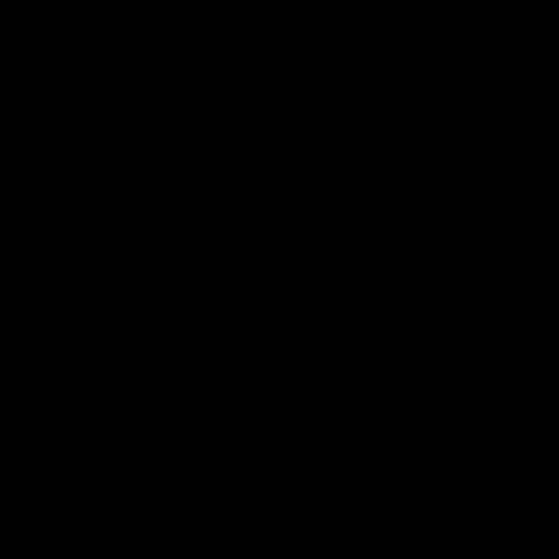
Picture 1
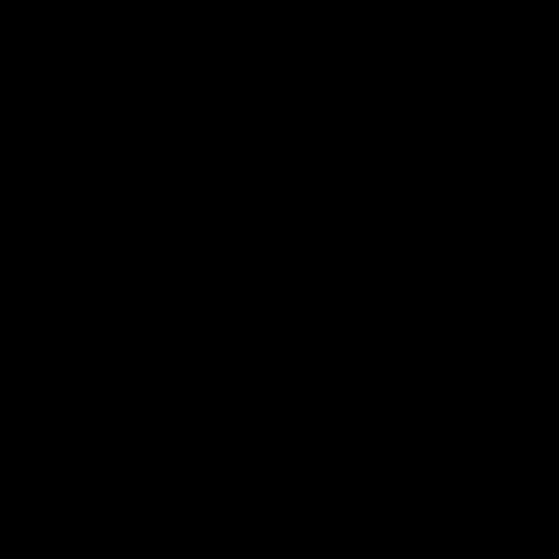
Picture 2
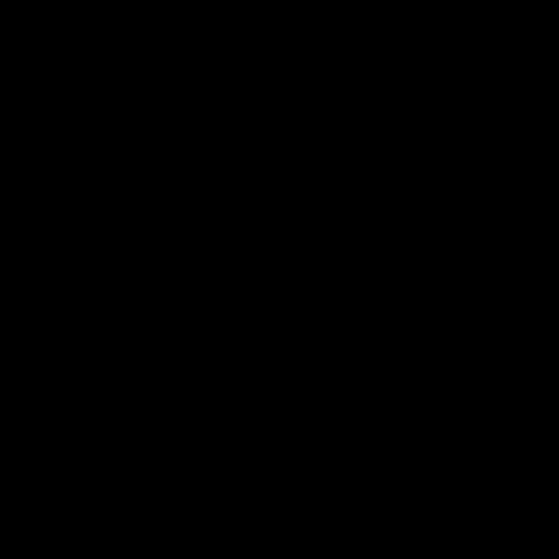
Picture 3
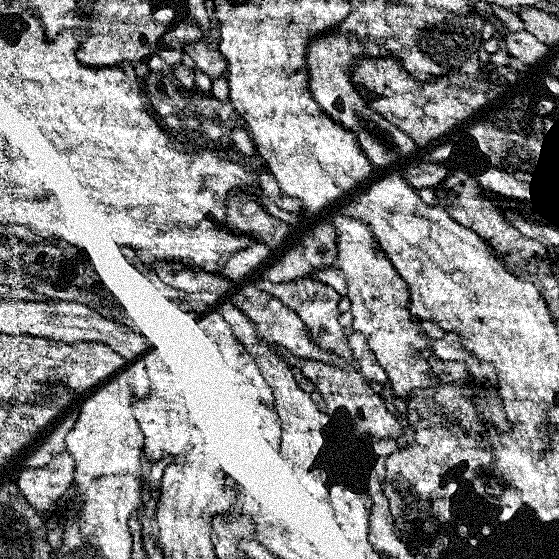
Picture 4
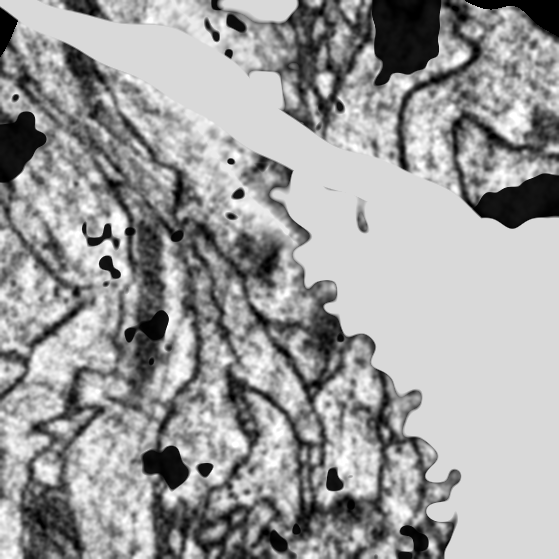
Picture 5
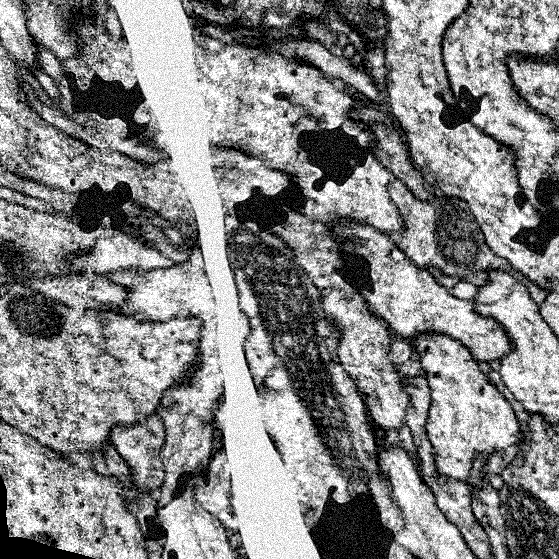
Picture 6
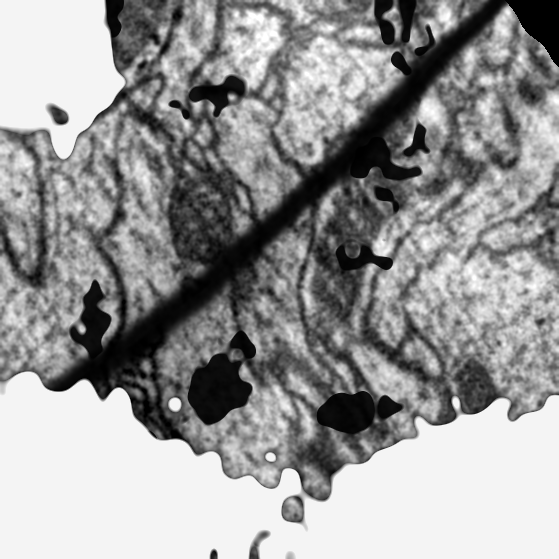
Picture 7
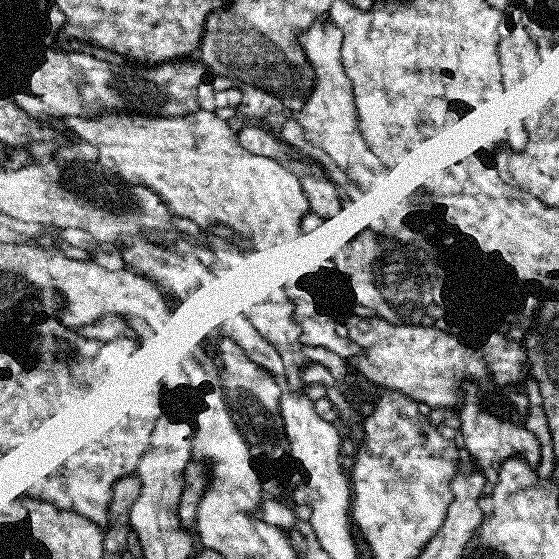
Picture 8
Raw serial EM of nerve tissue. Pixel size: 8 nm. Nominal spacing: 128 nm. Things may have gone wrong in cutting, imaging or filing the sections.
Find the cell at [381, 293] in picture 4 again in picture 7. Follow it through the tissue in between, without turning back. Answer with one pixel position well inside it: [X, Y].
[249, 35]

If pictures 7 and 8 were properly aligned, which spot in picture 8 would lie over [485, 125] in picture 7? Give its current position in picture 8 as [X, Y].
[228, 551]

